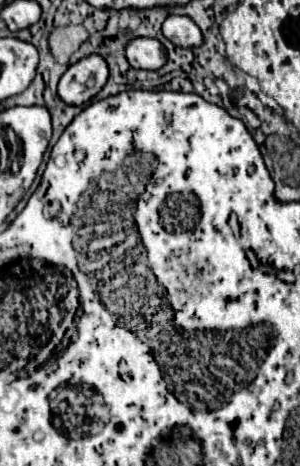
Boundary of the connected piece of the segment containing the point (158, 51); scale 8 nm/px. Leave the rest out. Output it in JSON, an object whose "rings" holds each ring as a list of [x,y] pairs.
{"rings":[[[136,37],[126,45],[126,59],[134,69],[160,69],[166,63],[166,53],[158,39]]]}

